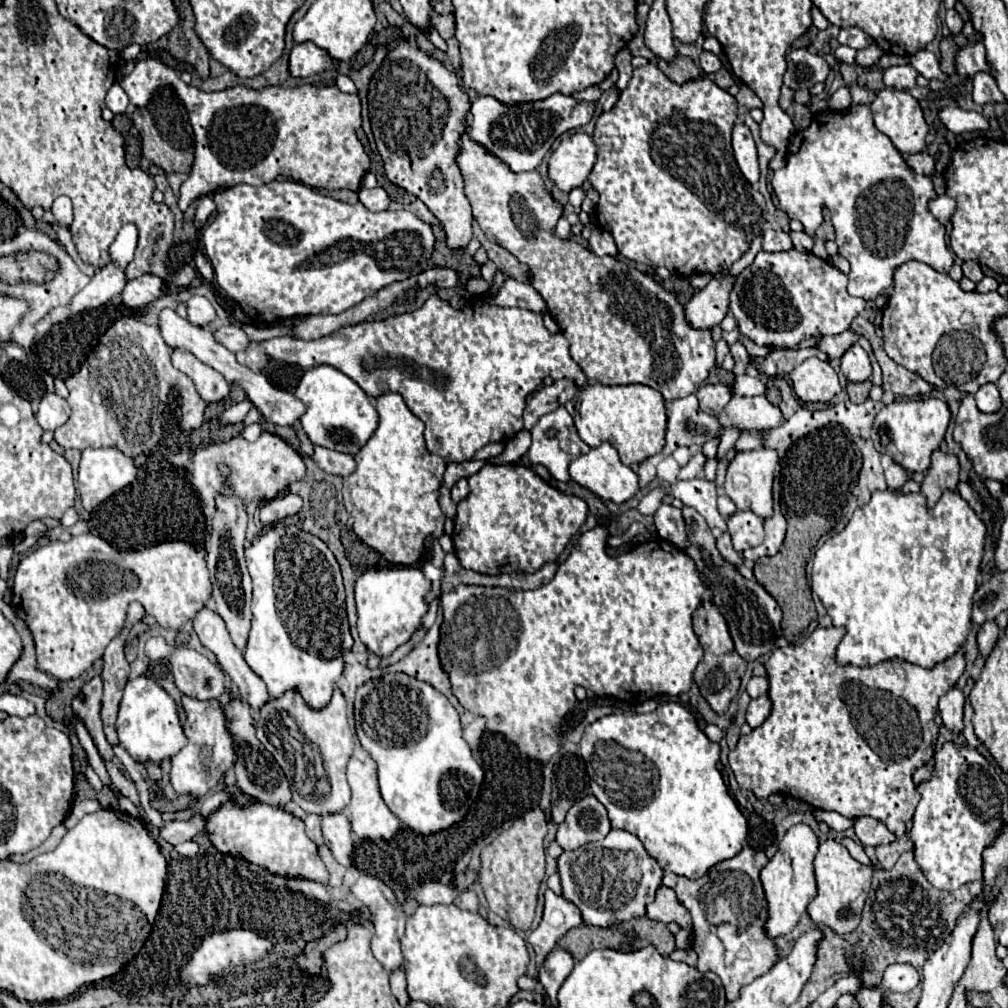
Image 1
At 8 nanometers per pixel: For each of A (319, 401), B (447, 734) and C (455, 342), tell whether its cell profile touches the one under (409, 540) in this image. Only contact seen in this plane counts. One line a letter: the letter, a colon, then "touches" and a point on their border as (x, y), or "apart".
A: touches (376, 427)
B: apart
C: touches (418, 418)

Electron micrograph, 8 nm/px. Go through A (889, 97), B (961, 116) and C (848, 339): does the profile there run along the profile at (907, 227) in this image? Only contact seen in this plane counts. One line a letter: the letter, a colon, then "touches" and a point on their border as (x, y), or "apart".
A: touches (883, 133)
B: apart
C: apart

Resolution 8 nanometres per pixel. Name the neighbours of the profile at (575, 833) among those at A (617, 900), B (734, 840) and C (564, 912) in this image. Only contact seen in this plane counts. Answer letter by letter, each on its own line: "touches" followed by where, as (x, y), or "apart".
A: touches (588, 842)
B: touches (604, 808)
C: apart

